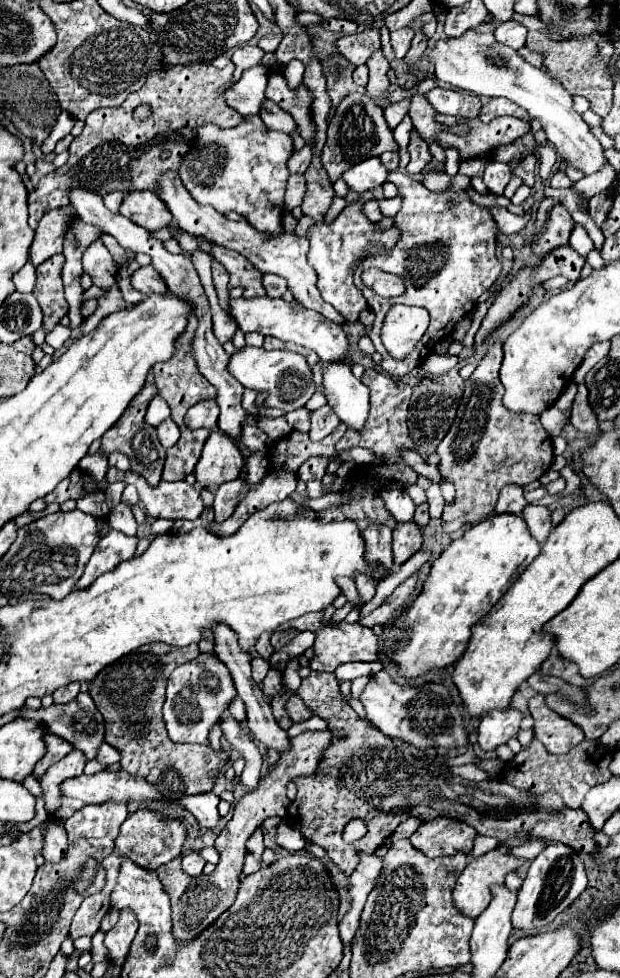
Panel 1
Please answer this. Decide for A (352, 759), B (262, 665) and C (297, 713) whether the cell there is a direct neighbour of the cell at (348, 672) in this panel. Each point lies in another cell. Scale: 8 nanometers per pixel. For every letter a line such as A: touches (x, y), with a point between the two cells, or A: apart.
A: touches (335, 677)
B: apart
C: apart

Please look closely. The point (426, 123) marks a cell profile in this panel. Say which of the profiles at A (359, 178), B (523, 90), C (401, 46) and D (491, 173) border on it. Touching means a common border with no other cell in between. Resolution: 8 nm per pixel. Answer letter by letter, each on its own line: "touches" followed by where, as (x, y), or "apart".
A: apart
B: apart
C: apart
D: apart

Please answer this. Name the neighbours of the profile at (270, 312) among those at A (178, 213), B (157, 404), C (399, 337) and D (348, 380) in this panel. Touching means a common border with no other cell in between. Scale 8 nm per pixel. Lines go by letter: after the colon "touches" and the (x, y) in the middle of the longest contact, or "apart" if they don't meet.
A: touches (320, 313)
B: apart
C: apart
D: touches (336, 360)

